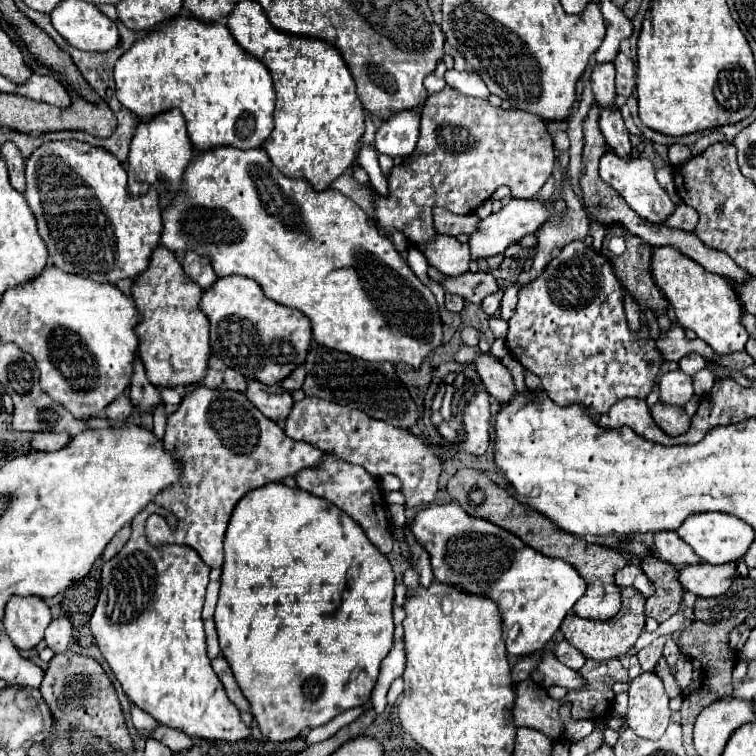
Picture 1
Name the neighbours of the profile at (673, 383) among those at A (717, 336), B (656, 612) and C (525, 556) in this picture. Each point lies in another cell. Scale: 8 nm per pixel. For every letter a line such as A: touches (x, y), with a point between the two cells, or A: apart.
A: apart
B: apart
C: apart

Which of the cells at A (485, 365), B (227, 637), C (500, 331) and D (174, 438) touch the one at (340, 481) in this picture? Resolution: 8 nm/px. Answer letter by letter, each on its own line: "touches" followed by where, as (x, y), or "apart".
A: apart
B: touches (347, 515)
C: apart
D: touches (312, 467)

